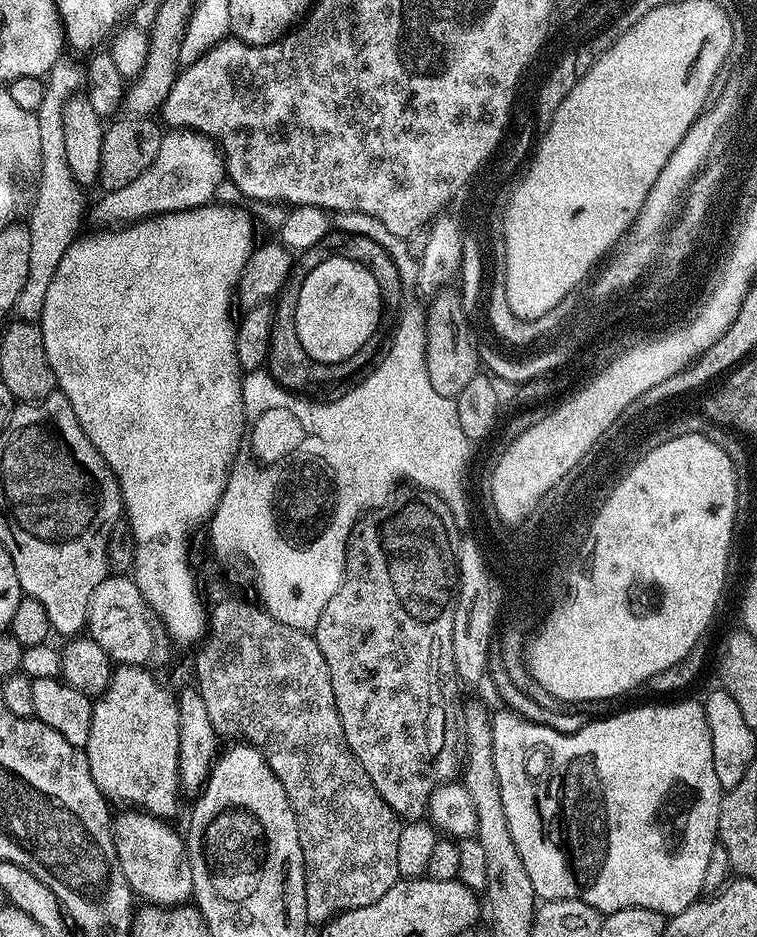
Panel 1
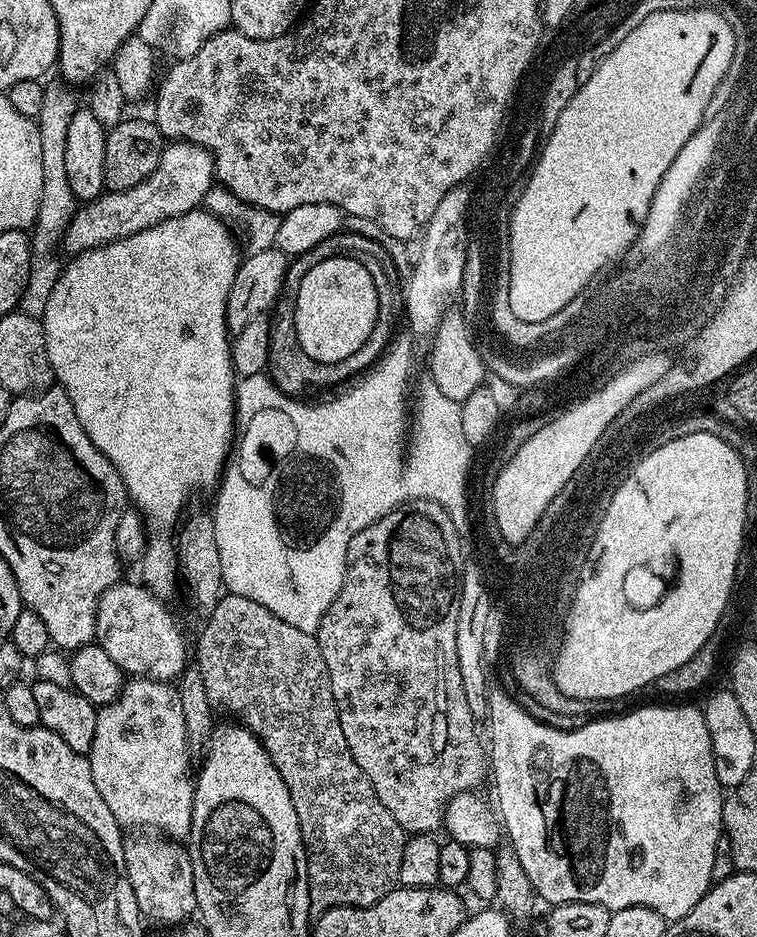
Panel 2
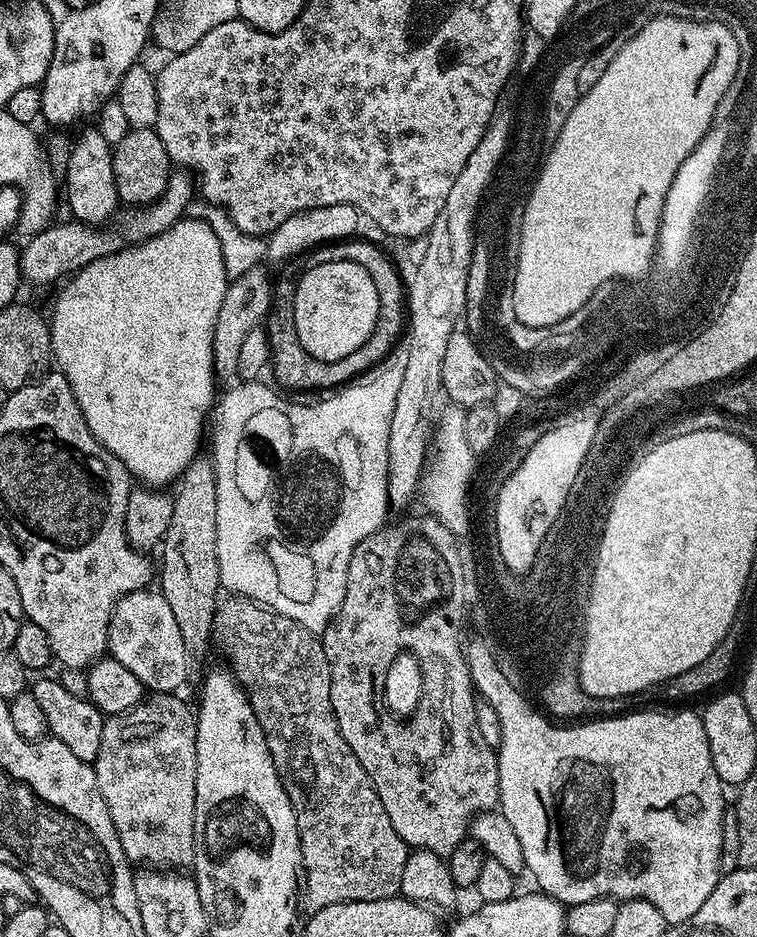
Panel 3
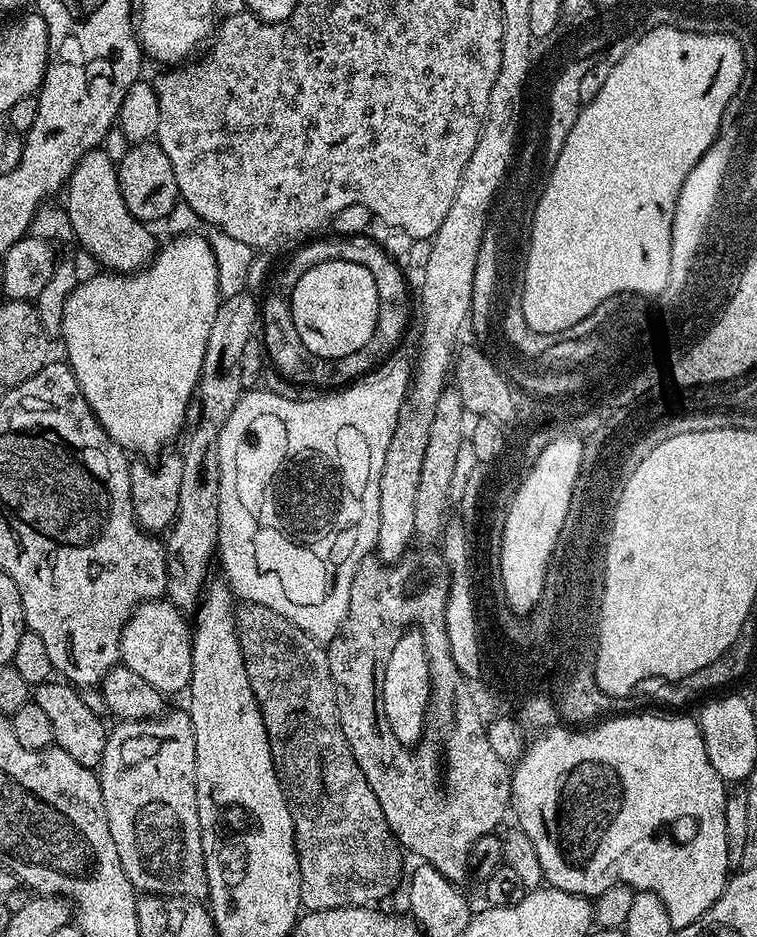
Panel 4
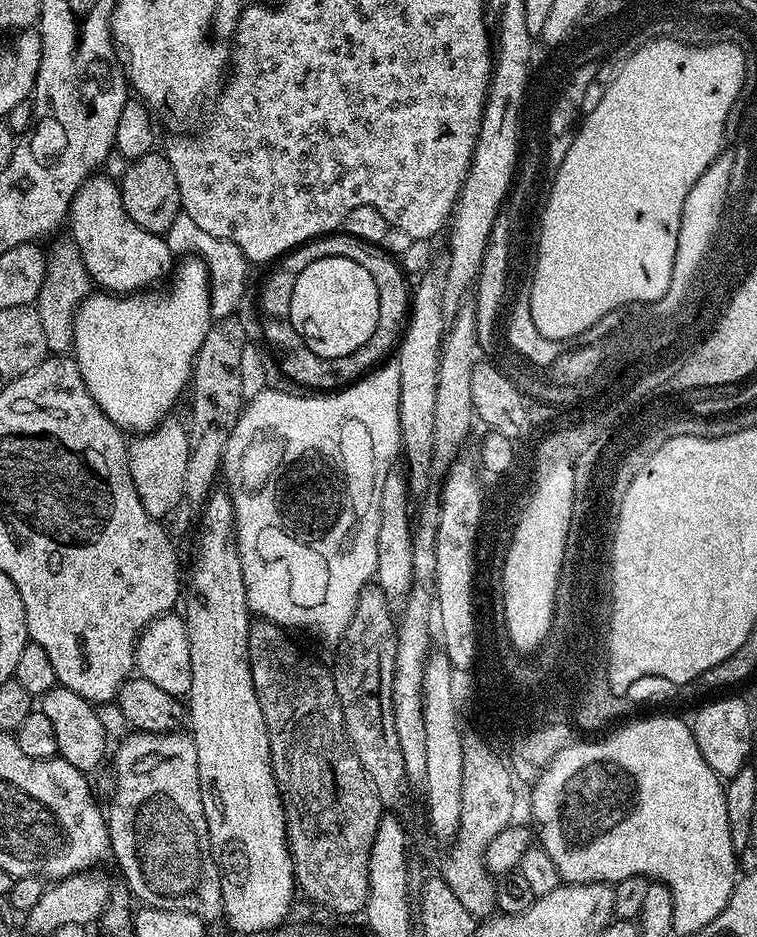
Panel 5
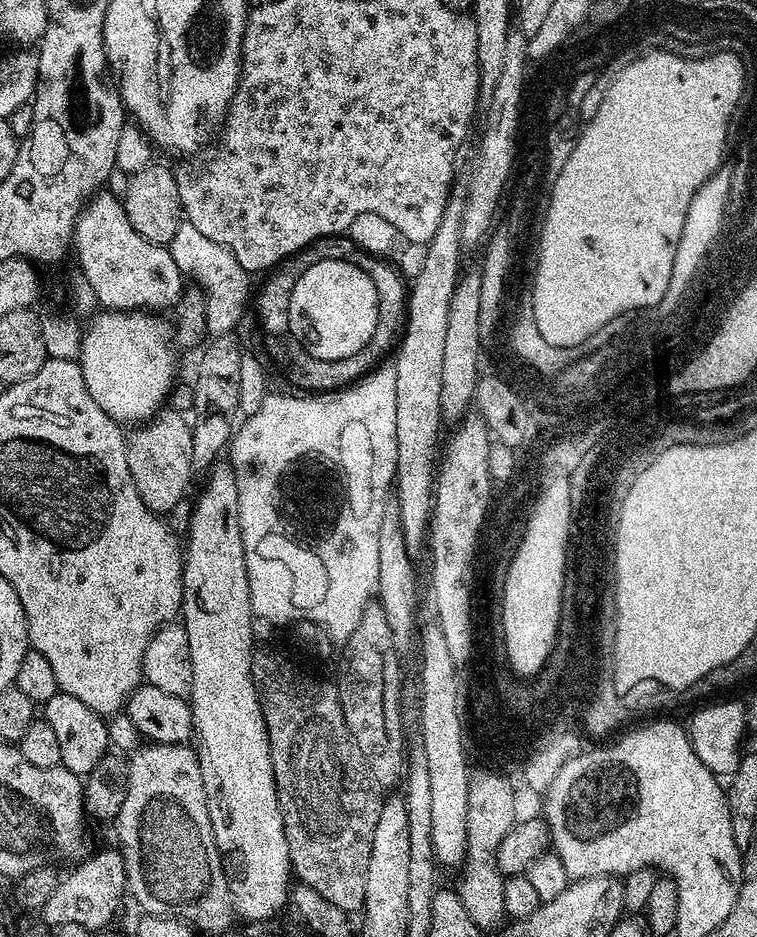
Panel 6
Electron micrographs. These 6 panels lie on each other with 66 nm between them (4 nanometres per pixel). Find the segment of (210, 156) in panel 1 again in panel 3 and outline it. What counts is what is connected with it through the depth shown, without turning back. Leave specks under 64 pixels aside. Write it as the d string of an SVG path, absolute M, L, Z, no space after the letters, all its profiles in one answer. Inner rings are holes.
M176 170L169 175L168 185L151 204L125 207L117 211L111 221L103 226L81 224L79 220L71 218L65 219L65 224L53 223L43 228L37 236L27 237L25 244L28 245L19 249L19 274L27 283L29 280L32 284L52 284L60 279L63 281L98 258L108 256L111 252L120 252L129 244L139 244L142 240L162 234L184 216L184 210L193 198L193 177L187 171Z

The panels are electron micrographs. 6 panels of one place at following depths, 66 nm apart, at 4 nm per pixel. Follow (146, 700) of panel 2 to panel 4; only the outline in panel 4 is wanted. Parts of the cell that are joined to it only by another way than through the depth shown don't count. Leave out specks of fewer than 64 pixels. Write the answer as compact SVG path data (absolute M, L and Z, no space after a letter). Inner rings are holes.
M168 710L154 720L120 720L117 725L109 731L98 775L110 838L118 846L126 878L130 878L132 887L140 894L207 901L206 862L202 854L202 830L198 826L196 735L191 716L184 710Z

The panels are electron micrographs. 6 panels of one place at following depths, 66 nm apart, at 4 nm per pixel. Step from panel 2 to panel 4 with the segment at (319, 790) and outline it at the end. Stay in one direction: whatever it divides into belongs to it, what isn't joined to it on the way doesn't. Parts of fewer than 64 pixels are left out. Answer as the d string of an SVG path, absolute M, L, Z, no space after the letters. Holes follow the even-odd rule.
M241 603L236 609L236 628L240 632L246 674L266 726L272 764L288 799L296 831L301 905L310 912L375 905L380 902L376 900L390 895L399 884L401 887L402 849L388 829L382 806L378 806L378 798L374 798L374 790L370 790L370 782L354 758L346 734L342 734L336 709L336 687L325 645L282 618L282 614L274 614L274 610L261 604Z

